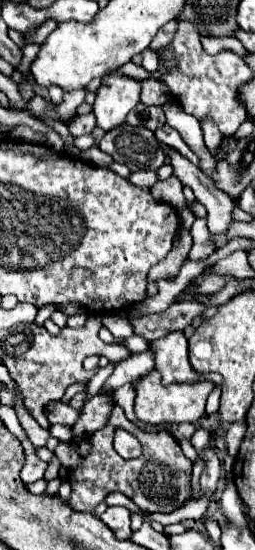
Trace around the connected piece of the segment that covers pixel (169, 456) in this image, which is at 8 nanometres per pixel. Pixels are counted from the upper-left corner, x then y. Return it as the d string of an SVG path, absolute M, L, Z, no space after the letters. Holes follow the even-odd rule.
M114 405L108 417L108 423L94 431L88 437L92 449L88 455L80 459L80 465L76 469L68 471L68 481L72 485L72 493L68 499L68 505L74 511L82 513L94 513L96 505L112 491L120 491L126 497L130 497L142 511L146 513L170 513L178 507L182 507L190 499L190 475L192 475L192 463L184 457L178 441L170 433L144 433L134 423L130 423L124 415L124 411ZM124 429L138 437L142 443L142 455L138 459L122 459L114 447L114 431Z

